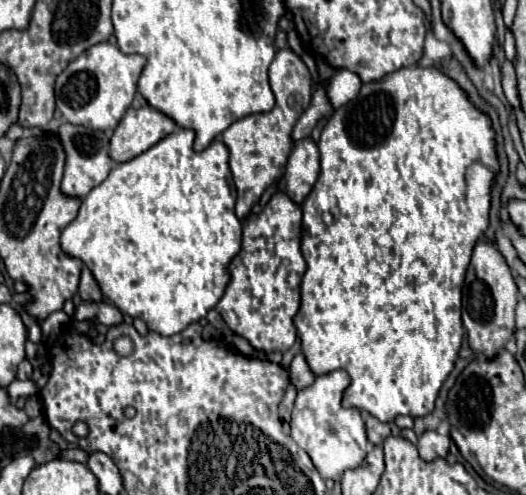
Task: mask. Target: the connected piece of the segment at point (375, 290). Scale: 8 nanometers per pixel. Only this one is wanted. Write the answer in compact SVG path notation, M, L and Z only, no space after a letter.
M412 65L394 75L386 75L382 83L364 83L358 99L334 111L320 135L320 177L306 197L304 211L304 231L302 231L302 253L306 259L306 273L302 277L302 305L294 319L298 335L302 339L302 353L310 363L314 375L324 375L334 369L346 369L350 375L350 387L344 393L344 405L356 407L360 411L368 411L380 421L392 421L396 415L422 417L434 411L434 401L438 391L450 371L454 369L454 361L458 357L464 325L460 317L462 307L462 285L466 277L466 269L470 263L470 255L476 247L476 241L484 237L490 227L490 201L492 187L496 175L500 171L500 159L496 149L496 133L492 127L492 119L482 113L468 97L468 93L446 73L436 67L420 67Z

